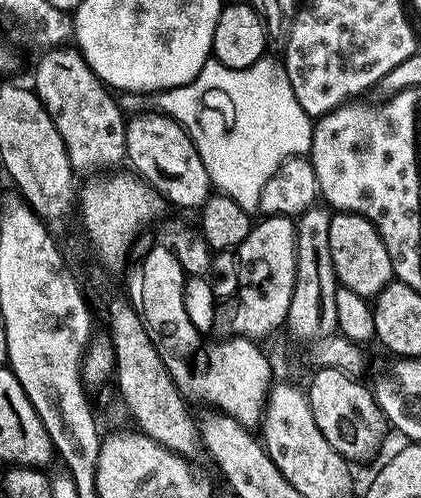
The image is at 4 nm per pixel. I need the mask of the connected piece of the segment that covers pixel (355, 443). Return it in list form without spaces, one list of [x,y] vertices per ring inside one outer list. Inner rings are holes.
[[[317,369],[310,380],[308,395],[312,406],[312,418],[320,426],[320,434],[345,456],[347,461],[366,460],[378,452],[382,439],[388,433],[388,421],[380,406],[374,401],[373,391],[361,384],[361,379],[344,374],[340,370]]]

